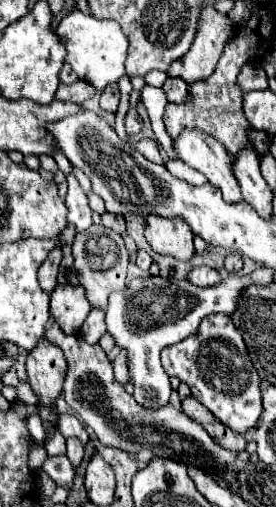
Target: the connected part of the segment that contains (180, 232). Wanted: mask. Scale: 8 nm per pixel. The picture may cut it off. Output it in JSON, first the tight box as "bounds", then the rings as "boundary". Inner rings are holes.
{"bounds":[144,213,194,261],"boundary":[[[150,213],[146,217],[144,235],[156,253],[172,255],[180,261],[188,261],[194,255],[194,235],[182,217],[162,217]]]}

